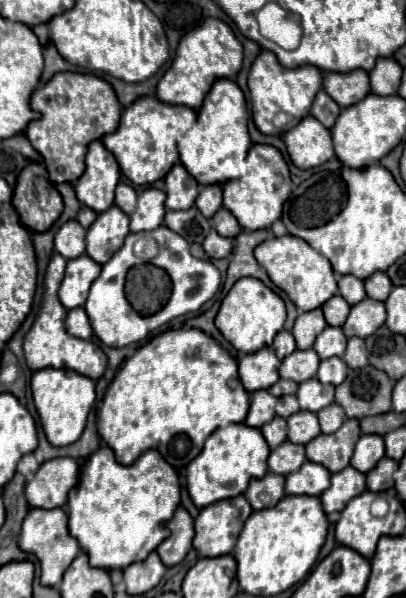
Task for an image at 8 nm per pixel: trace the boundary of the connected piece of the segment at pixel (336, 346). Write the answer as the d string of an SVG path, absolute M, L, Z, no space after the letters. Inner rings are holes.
M326 326L324 332L316 338L314 342L314 350L320 356L320 360L332 358L332 356L342 356L346 350L346 336L342 332L342 328L334 328L334 326Z

